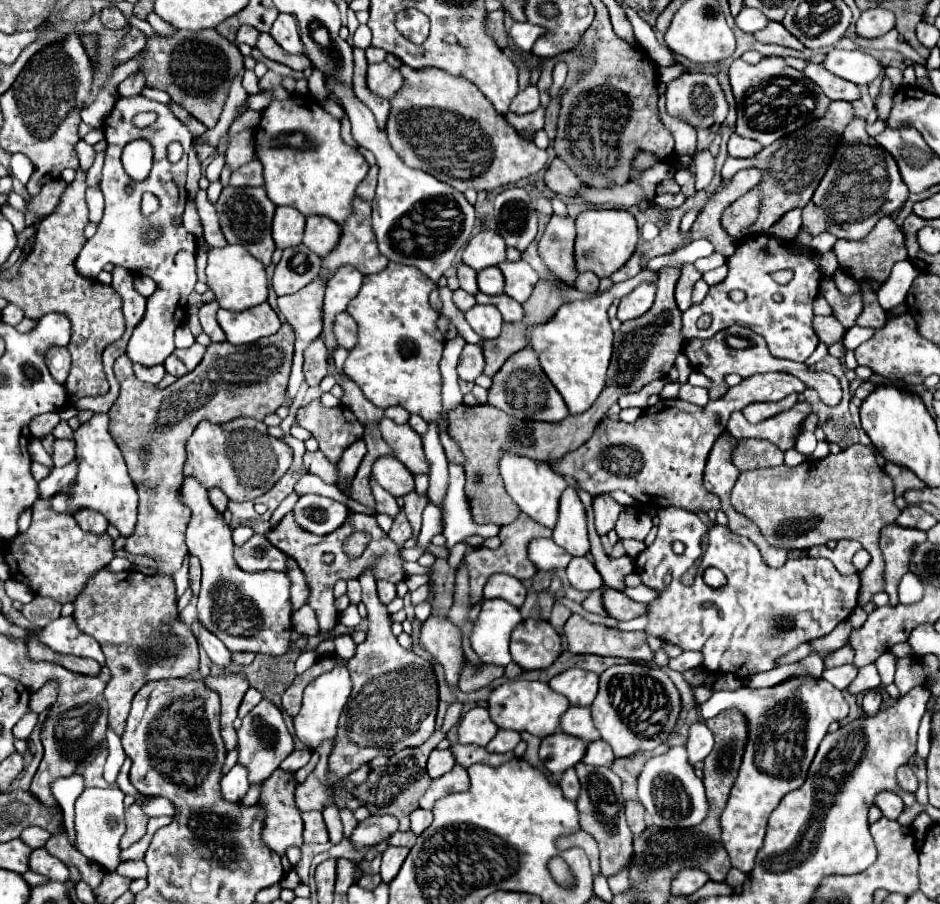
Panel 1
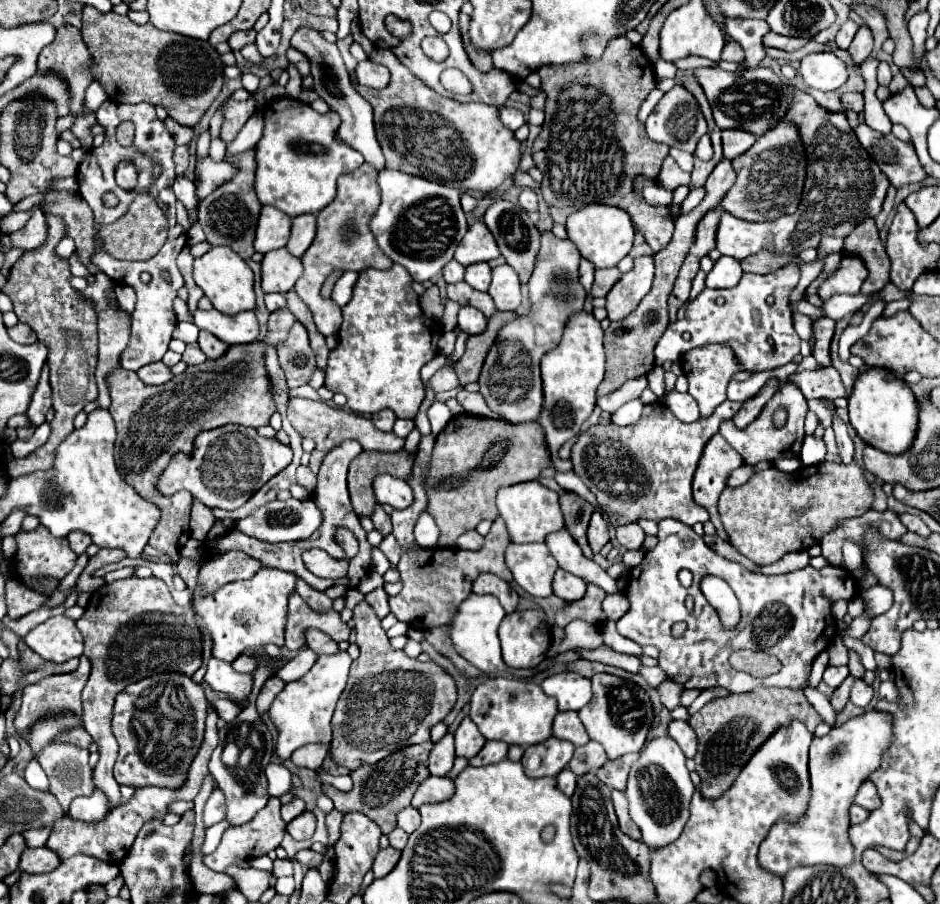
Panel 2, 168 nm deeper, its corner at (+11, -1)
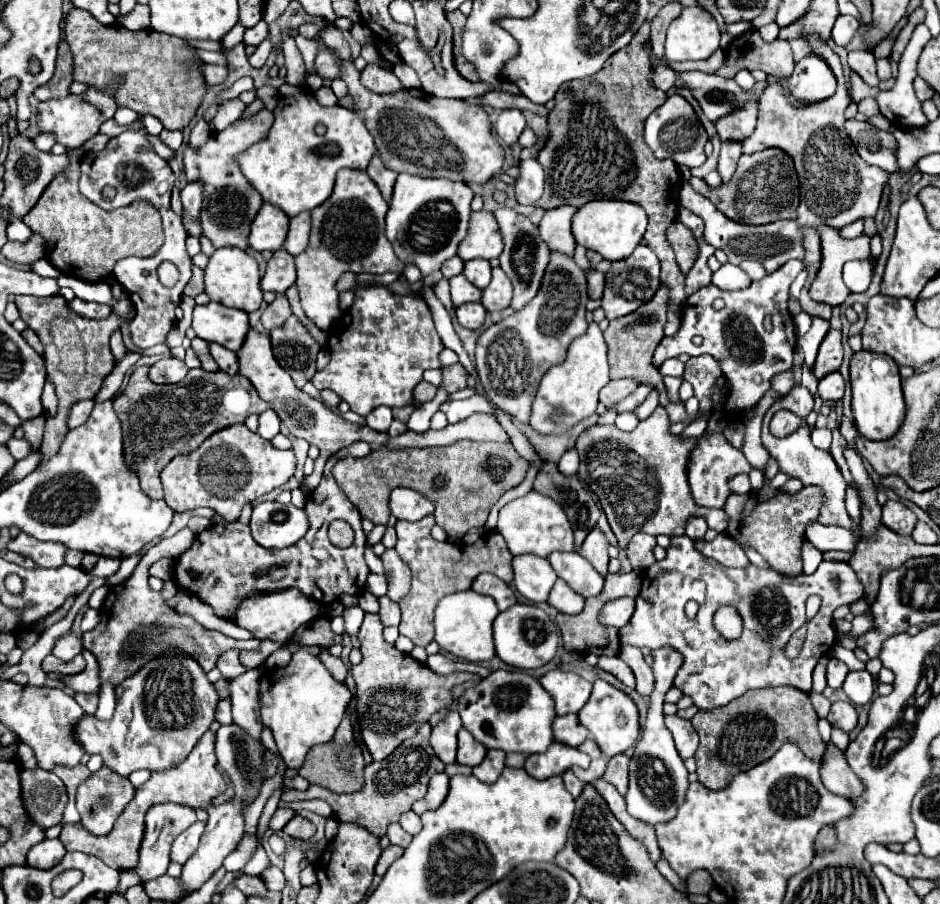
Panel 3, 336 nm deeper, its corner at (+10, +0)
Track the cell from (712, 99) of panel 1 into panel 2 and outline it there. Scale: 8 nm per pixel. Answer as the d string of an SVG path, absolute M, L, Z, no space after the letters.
M674 85L668 93L664 93L664 97L658 101L658 105L654 107L654 111L650 113L650 117L646 121L648 139L652 139L654 143L664 143L668 147L676 147L686 153L694 153L698 139L706 131L708 131L708 127L706 127L702 111L698 109L696 99L682 85Z

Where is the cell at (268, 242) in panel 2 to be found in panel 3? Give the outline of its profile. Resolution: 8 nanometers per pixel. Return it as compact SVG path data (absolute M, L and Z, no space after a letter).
M265 202L251 226L251 234L249 234L251 248L255 248L259 252L263 252L263 250L275 252L275 250L283 248L287 230L289 230L287 214L283 214L277 206Z

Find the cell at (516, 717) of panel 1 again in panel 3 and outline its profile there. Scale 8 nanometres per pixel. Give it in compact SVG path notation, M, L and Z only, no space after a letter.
M495 670L477 686L463 692L459 698L459 714L463 726L485 744L485 748L499 748L505 752L521 752L525 756L545 752L553 742L551 722L557 716L553 698L533 676L521 670Z

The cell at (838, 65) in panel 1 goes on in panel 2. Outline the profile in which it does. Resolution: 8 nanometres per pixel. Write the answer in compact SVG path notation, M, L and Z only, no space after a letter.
M812 53L800 61L804 83L818 91L836 91L848 79L846 65L832 53Z

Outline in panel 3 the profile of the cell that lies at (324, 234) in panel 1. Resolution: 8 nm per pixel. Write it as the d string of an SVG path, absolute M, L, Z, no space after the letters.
M301 212L293 216L283 248L291 256L299 256L309 244L309 234L311 234L311 212Z

